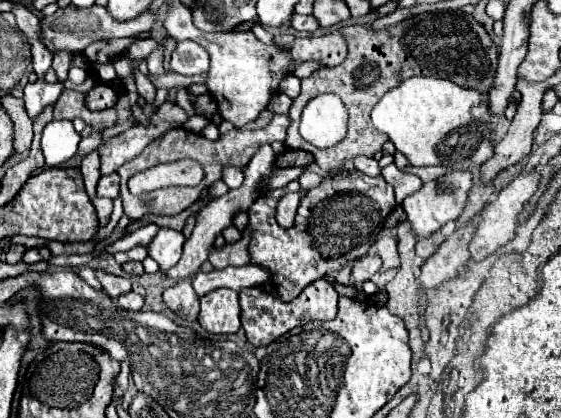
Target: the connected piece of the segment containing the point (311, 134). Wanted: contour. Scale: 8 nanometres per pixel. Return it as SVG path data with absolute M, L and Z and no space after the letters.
M319 95L305 105L299 133L315 147L337 145L347 131L347 109L335 95Z

